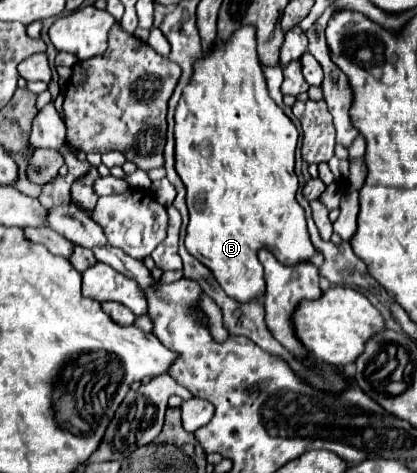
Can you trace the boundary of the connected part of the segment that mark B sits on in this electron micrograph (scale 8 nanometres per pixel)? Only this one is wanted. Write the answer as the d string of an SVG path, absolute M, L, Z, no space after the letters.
M241 26L241 30L235 30L227 42L217 42L211 50L203 52L193 64L191 80L175 110L175 170L187 188L187 208L191 216L185 248L213 272L227 296L237 302L249 302L263 296L261 302L267 328L287 350L297 358L303 358L307 352L293 334L291 314L299 300L319 298L321 288L319 270L311 262L303 262L315 254L315 248L309 240L303 208L295 200L297 174L293 164L299 132L267 92L267 82L257 58L255 32L253 26Z

